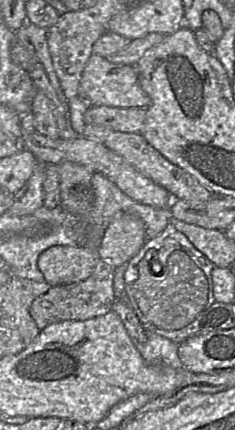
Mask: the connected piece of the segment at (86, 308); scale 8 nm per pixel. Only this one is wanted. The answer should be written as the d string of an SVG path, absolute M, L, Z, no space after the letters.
M98 259L94 272L87 279L70 285L51 287L46 293L37 297L29 309L37 327L42 330L51 324L69 320L85 321L111 312L116 300L115 269L116 267Z

